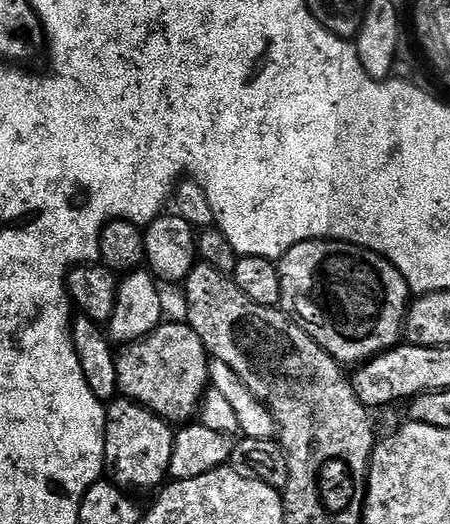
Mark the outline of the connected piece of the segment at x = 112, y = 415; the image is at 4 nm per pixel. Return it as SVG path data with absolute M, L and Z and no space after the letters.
M115 399L106 406L106 411L105 459L110 480L124 491L154 490L170 471L176 430L162 417L138 405L136 401Z

